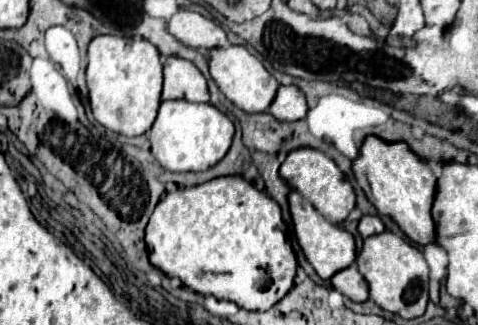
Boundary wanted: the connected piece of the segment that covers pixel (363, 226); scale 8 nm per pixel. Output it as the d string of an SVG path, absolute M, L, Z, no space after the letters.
M363 215L359 221L359 233L361 237L371 237L377 233L383 233L385 225L381 223L381 219L377 215Z

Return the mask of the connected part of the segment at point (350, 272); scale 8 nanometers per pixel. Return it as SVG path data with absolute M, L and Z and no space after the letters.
M351 265L349 269L339 271L331 279L331 285L355 303L365 303L369 299L369 285L367 285L365 277L359 273L359 269L355 265Z

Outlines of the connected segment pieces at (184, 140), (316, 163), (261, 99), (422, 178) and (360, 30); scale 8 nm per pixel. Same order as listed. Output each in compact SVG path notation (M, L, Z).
M163 101L159 115L147 133L151 141L153 157L167 171L207 171L217 165L229 151L235 135L233 121L217 111L211 103L189 103L189 101Z
M301 147L295 149L287 155L287 159L283 161L279 175L283 181L287 181L287 185L295 191L299 191L305 199L309 199L309 203L329 221L329 223L343 223L349 215L349 211L356 205L356 193L346 175L335 165L335 161L331 157L327 157L325 153L311 149L311 147Z
M231 45L227 49L211 49L209 69L221 93L245 113L265 113L277 95L277 79L263 67L263 63L255 55L251 55L241 45Z
M367 137L359 159L353 161L353 173L367 199L375 205L381 215L391 217L401 231L417 245L435 243L435 221L431 207L435 199L435 187L442 174L442 165L421 161L405 143L387 143L377 137Z
M349 13L349 15L347 15L347 25L349 25L349 29L351 29L353 33L357 33L357 35L371 35L367 21L365 21L361 15L357 15L357 13Z

